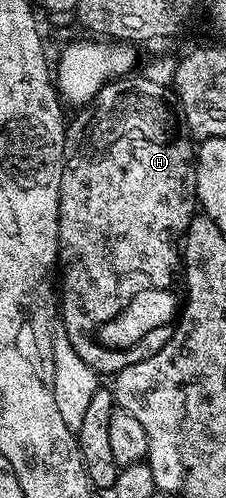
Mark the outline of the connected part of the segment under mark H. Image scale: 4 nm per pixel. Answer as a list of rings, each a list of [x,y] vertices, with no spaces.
[[[132,73],[116,77],[106,83],[95,94],[94,99],[78,112],[75,120],[66,124],[65,149],[63,150],[63,172],[59,190],[59,262],[58,274],[61,279],[61,327],[69,337],[73,349],[100,376],[114,377],[118,371],[145,357],[153,357],[171,339],[172,324],[181,311],[181,240],[186,236],[187,227],[197,214],[195,194],[195,161],[197,147],[183,118],[179,97],[170,86],[157,84],[143,73]]]

